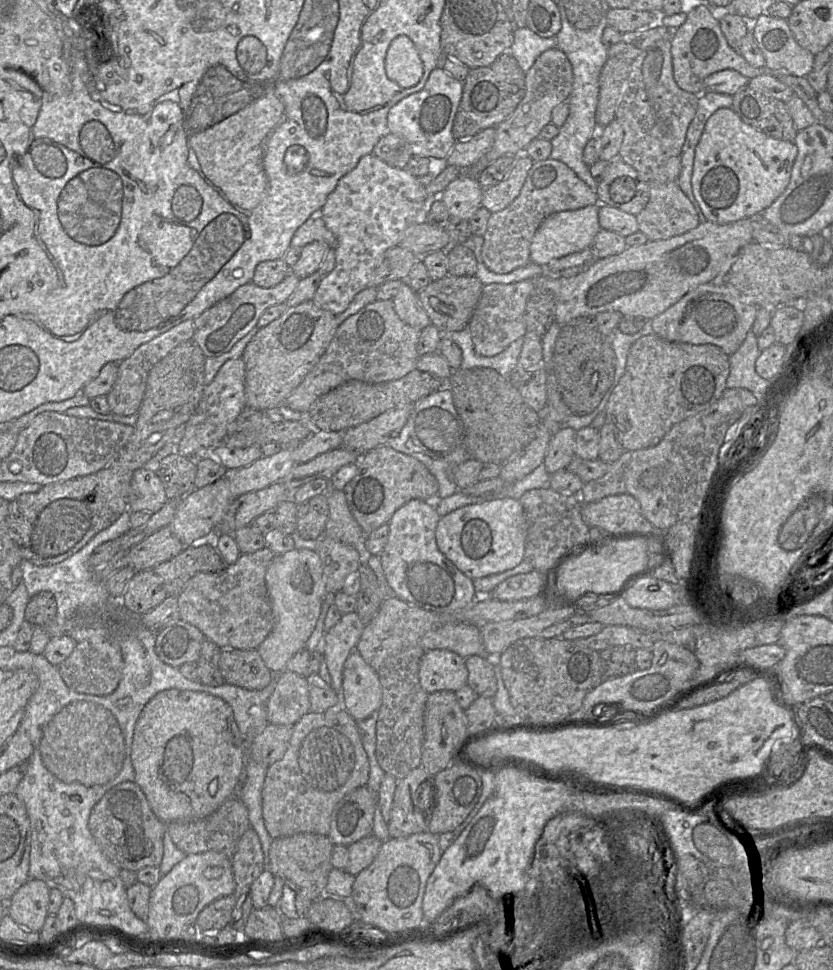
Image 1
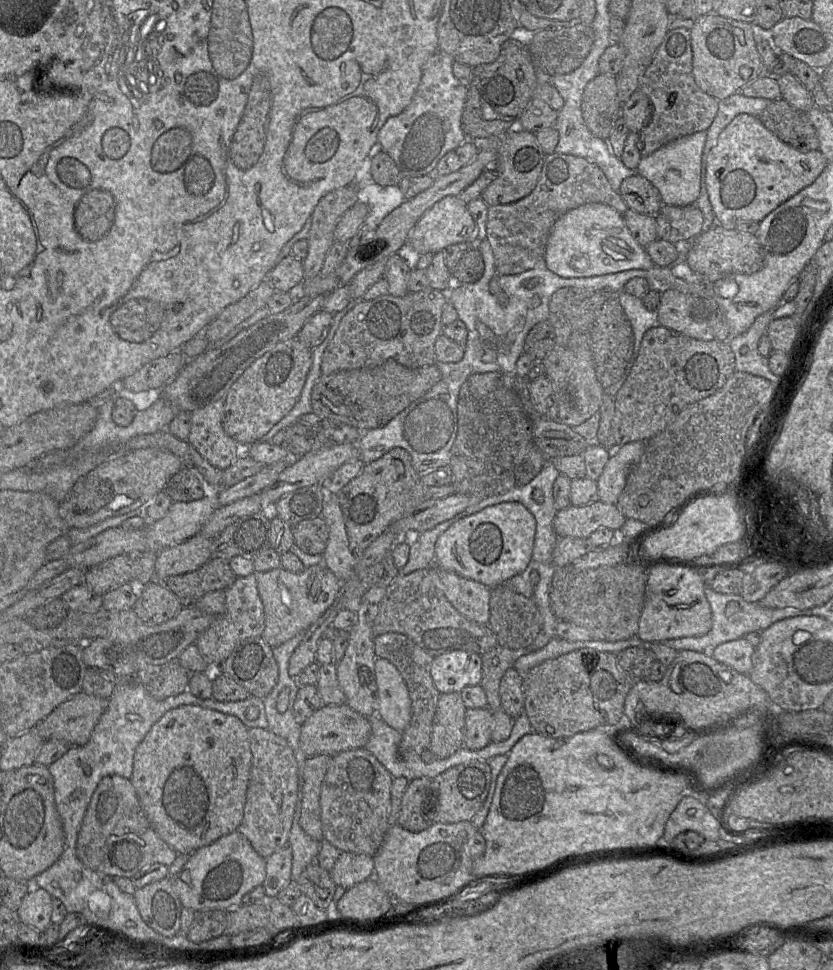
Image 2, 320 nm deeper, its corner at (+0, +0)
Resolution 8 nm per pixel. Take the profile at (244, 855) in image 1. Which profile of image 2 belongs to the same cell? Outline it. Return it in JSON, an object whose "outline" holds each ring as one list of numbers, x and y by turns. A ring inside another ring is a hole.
{"outline":[[267,728,248,729,252,764,243,818,237,831,264,859,288,845,299,800,299,768,288,742]]}

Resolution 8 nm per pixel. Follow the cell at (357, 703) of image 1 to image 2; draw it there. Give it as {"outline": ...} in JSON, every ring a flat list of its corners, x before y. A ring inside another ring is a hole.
{"outline":[[376,657,376,715,402,732,411,720,411,700,398,669,388,660]]}

